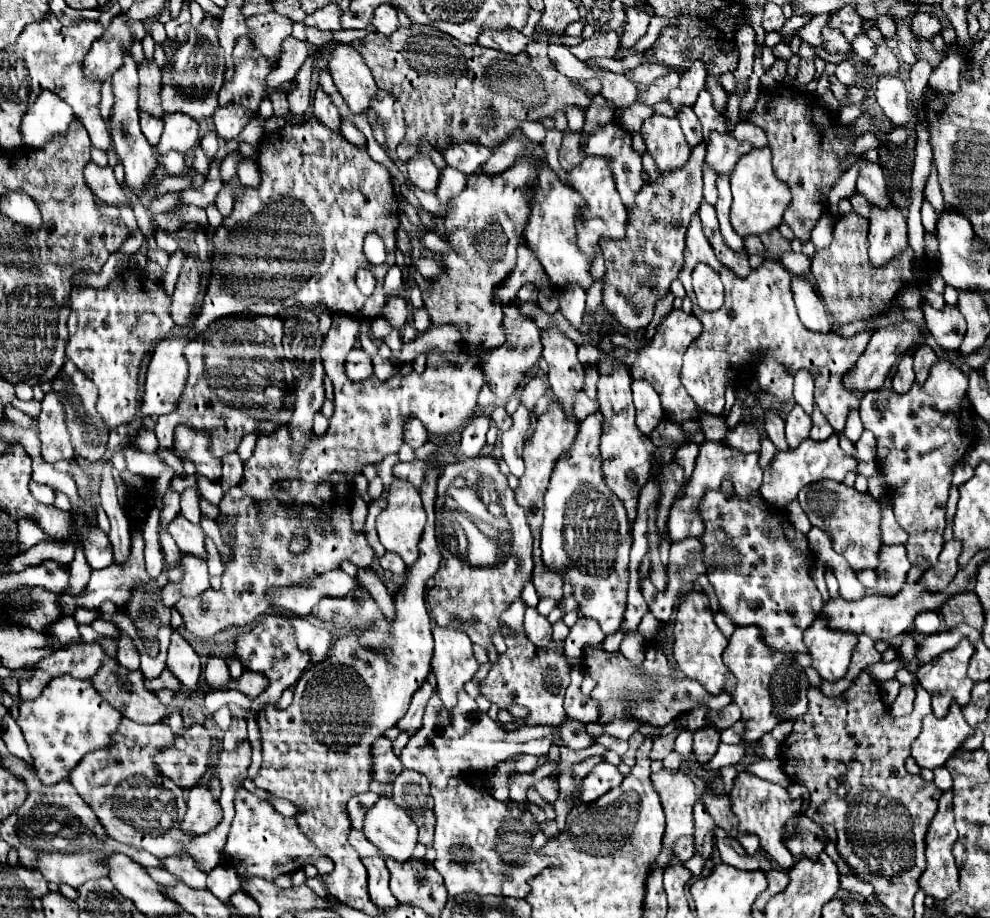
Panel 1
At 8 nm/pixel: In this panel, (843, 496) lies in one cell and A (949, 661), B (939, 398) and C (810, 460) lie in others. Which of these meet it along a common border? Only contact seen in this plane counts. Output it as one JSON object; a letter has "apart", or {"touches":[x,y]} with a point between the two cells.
{"A":"apart","B":{"touches":[885,482]},"C":{"touches":[819,481]}}

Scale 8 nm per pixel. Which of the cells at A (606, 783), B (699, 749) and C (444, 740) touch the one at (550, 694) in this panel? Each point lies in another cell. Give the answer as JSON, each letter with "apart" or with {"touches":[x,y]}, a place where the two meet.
{"A":"apart","B":"apart","C":{"touches":[543,724]}}

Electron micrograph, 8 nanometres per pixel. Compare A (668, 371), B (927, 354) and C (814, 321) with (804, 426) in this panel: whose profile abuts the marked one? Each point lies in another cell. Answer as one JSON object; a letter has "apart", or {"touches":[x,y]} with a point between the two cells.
{"A":"apart","B":"apart","C":"apart"}

